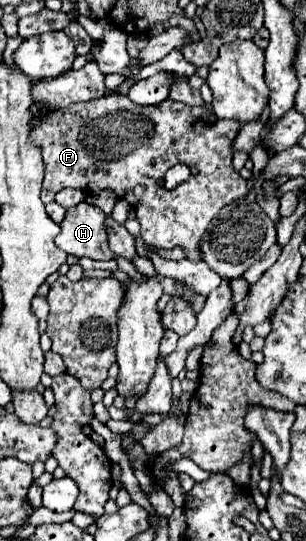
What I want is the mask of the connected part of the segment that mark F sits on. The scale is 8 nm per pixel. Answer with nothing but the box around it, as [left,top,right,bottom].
[29,95,246,261]

